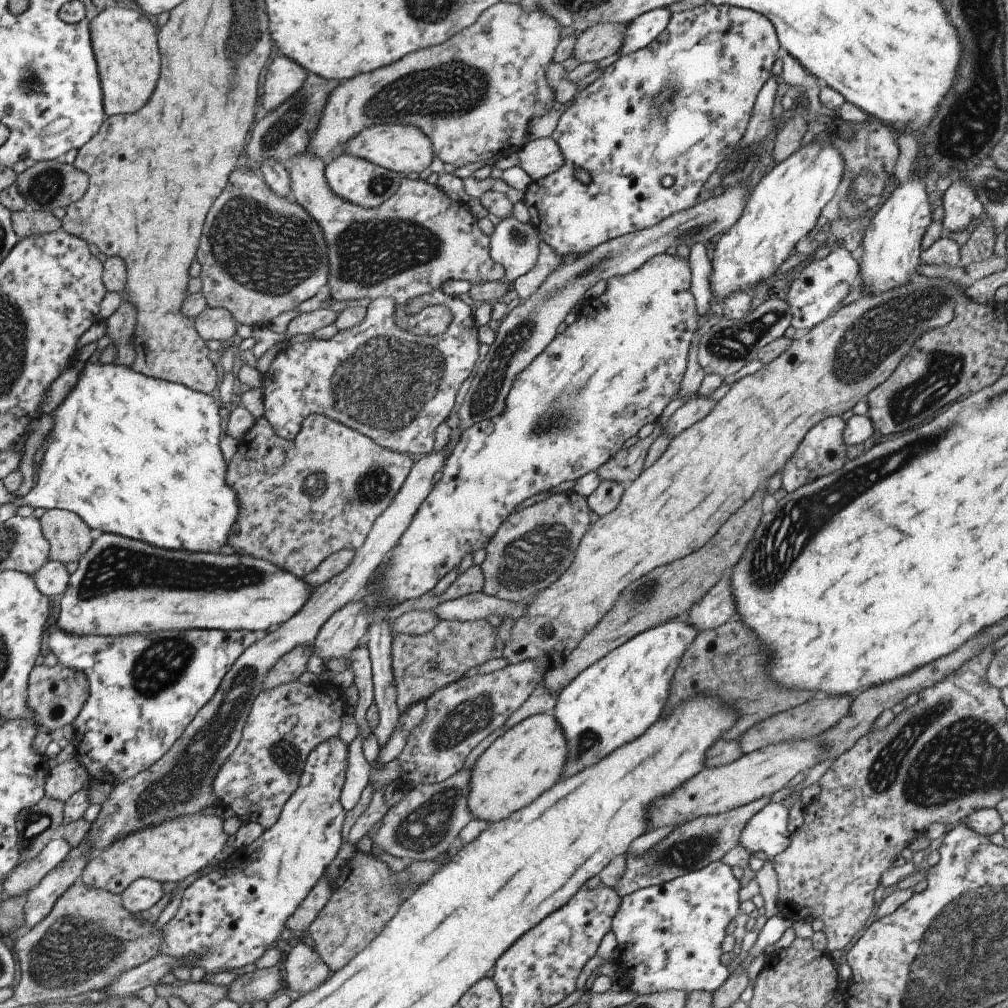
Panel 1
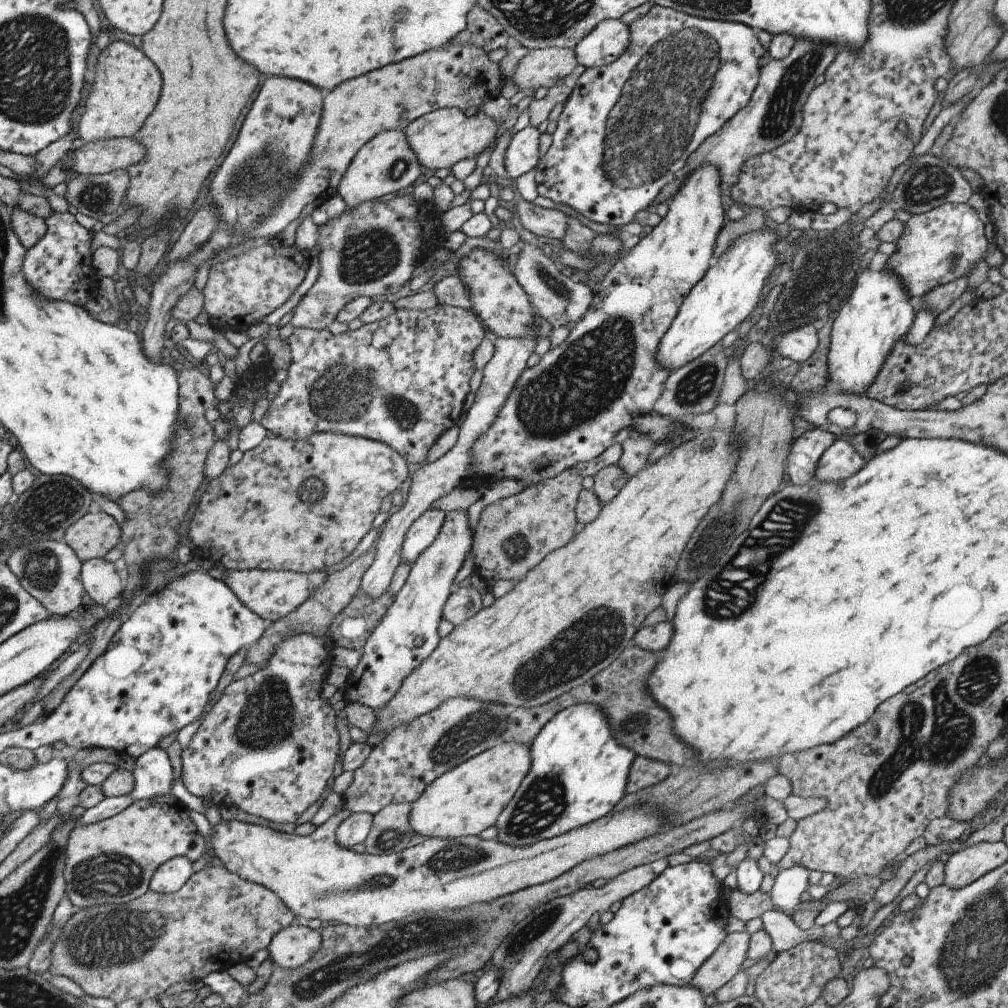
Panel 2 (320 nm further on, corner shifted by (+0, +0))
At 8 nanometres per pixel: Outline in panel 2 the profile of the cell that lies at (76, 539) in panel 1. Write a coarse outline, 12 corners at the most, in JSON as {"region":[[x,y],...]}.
{"region":[[103,511],[81,515],[62,538],[82,563],[105,556],[120,525]]}

